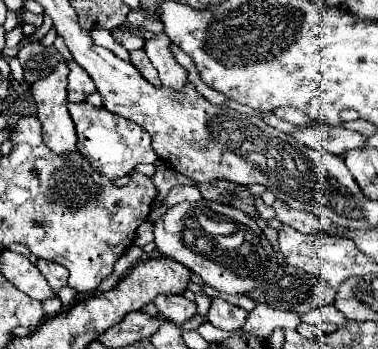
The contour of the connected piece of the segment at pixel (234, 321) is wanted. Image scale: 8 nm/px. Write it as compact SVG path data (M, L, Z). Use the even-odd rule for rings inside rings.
M214 297L212 299L212 305L210 305L210 313L208 313L208 321L218 327L218 329L224 329L224 331L236 331L244 325L248 313L232 303L226 303L224 299L220 297Z

